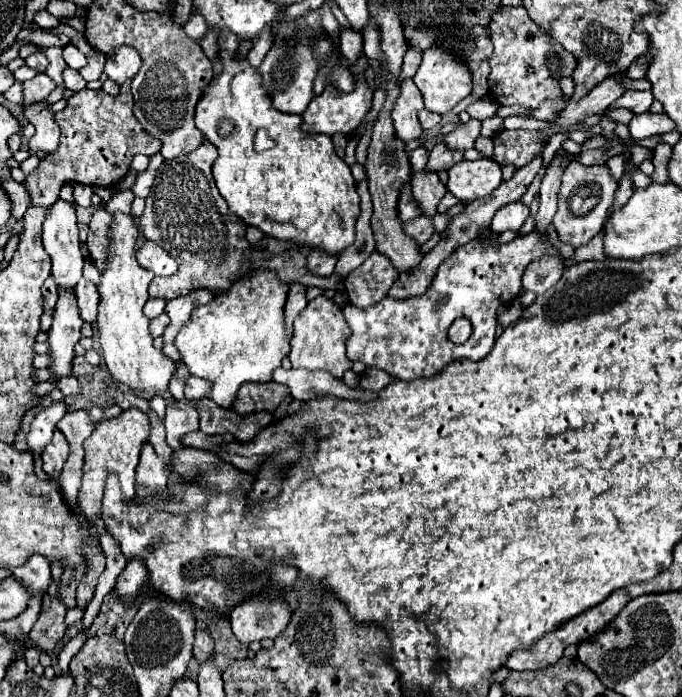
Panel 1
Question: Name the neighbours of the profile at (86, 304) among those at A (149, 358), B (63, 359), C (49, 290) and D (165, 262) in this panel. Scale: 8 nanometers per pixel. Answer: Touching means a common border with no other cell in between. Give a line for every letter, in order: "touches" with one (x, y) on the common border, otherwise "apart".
A: touches (98, 304)
B: touches (77, 306)
C: apart
D: apart

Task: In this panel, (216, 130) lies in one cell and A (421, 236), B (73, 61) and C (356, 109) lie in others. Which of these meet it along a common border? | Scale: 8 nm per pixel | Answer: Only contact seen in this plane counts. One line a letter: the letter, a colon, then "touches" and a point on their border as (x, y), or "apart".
A: apart
B: apart
C: touches (311, 133)

